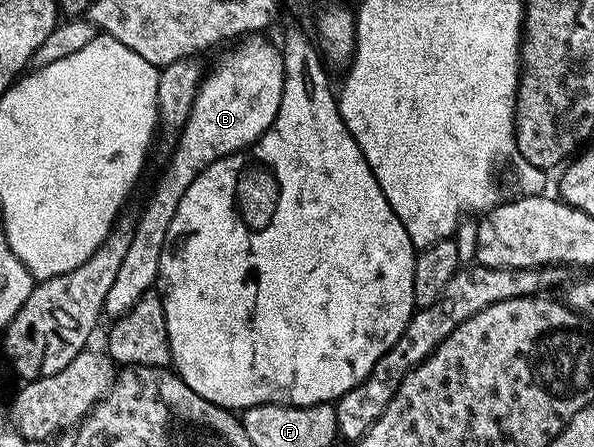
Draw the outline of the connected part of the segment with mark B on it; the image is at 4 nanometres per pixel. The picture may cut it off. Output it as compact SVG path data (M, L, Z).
M259 33L246 36L235 45L240 47L221 56L215 68L204 74L187 123L178 132L179 144L171 155L171 164L160 175L143 212L138 212L133 242L129 249L125 249L125 261L121 261L121 269L117 269L117 277L113 285L109 285L109 294L105 297L104 316L118 317L129 313L143 294L156 286L169 221L173 221L173 213L177 213L177 205L181 197L185 197L185 189L195 176L210 163L250 147L275 124L277 109L281 109L285 65L282 50L263 38L267 37Z

